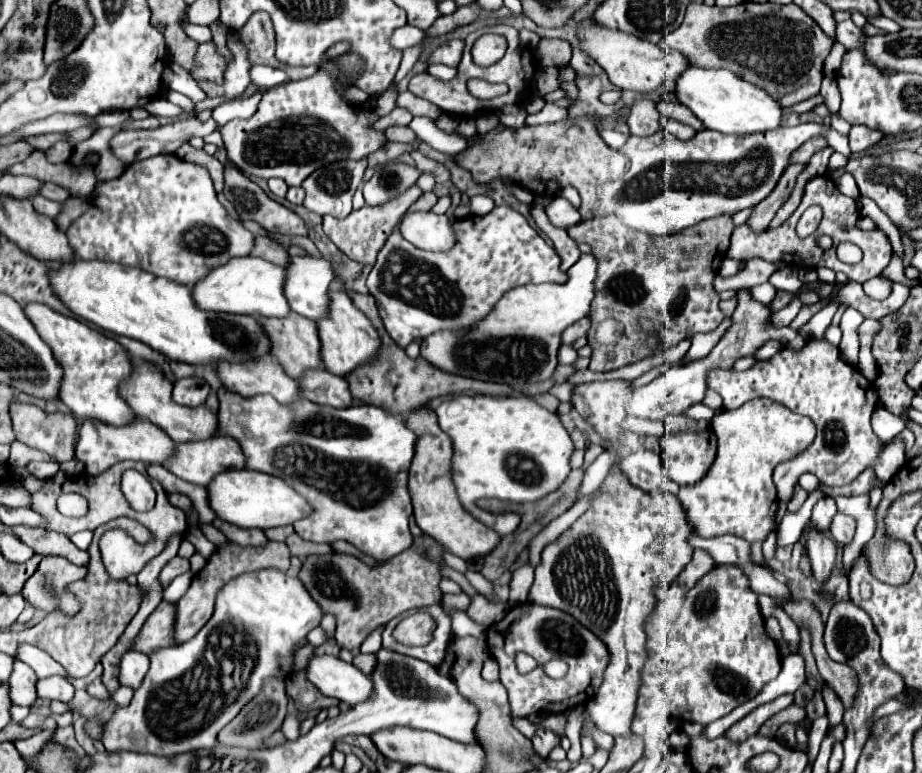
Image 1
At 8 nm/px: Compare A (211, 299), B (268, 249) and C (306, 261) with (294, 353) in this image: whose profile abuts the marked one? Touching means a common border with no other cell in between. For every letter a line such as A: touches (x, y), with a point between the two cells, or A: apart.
A: touches (274, 317)
B: apart
C: touches (303, 315)

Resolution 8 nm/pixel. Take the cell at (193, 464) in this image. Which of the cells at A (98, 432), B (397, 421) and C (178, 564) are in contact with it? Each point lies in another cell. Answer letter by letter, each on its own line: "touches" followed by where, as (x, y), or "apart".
A: touches (171, 455)
B: touches (239, 446)
C: apart

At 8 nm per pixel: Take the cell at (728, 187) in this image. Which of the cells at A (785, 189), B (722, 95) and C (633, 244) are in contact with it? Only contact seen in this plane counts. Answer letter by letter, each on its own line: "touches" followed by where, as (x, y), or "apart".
A: touches (773, 189)
B: touches (741, 134)
C: touches (656, 234)

